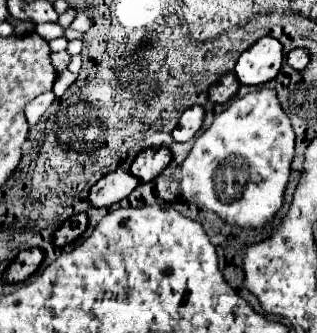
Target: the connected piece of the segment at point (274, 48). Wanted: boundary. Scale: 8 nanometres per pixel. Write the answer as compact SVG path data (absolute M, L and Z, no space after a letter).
M266 36L250 46L236 62L236 76L240 84L258 86L272 80L282 68L282 46L278 40Z

